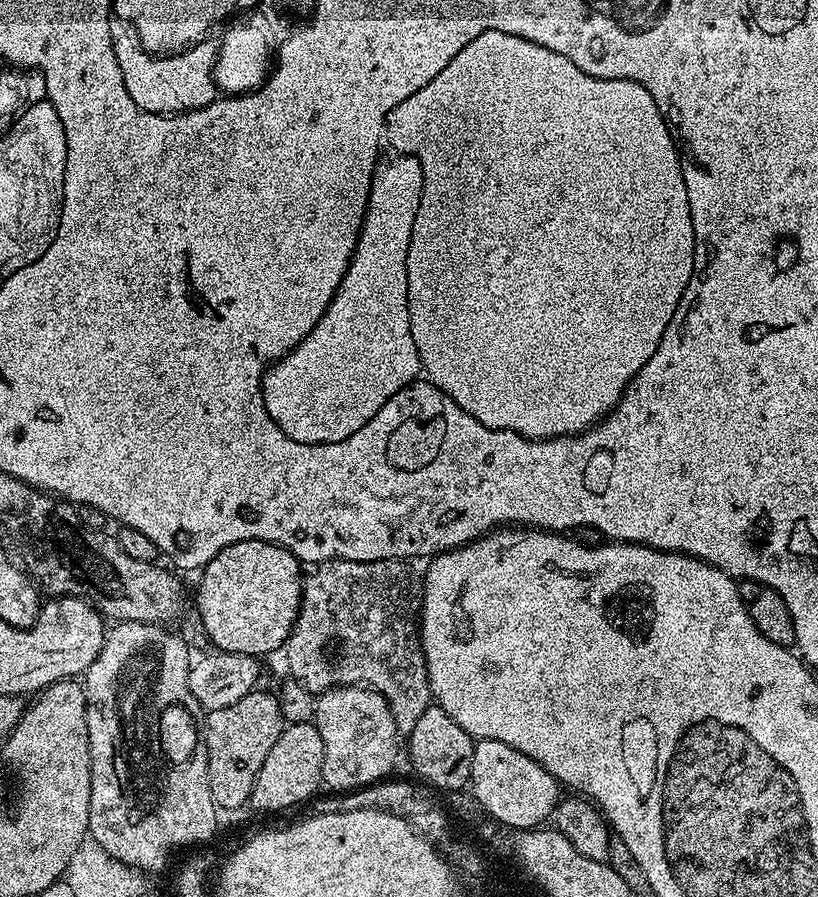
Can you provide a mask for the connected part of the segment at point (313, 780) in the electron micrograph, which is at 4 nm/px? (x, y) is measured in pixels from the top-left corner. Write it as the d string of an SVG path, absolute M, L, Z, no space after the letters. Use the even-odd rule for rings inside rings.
M312 722L289 723L281 732L278 742L270 746L262 770L252 787L251 807L260 812L284 812L292 810L296 803L311 801L322 788L320 775L323 764L322 738Z

